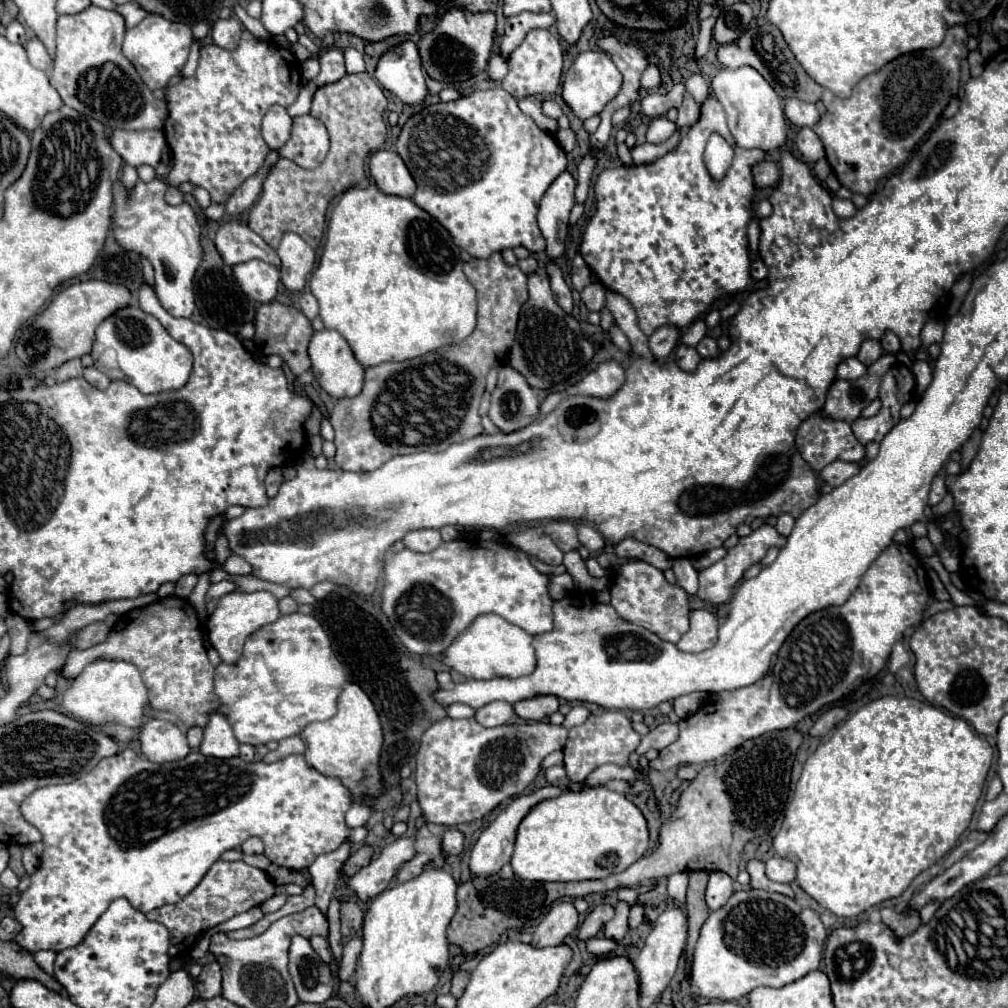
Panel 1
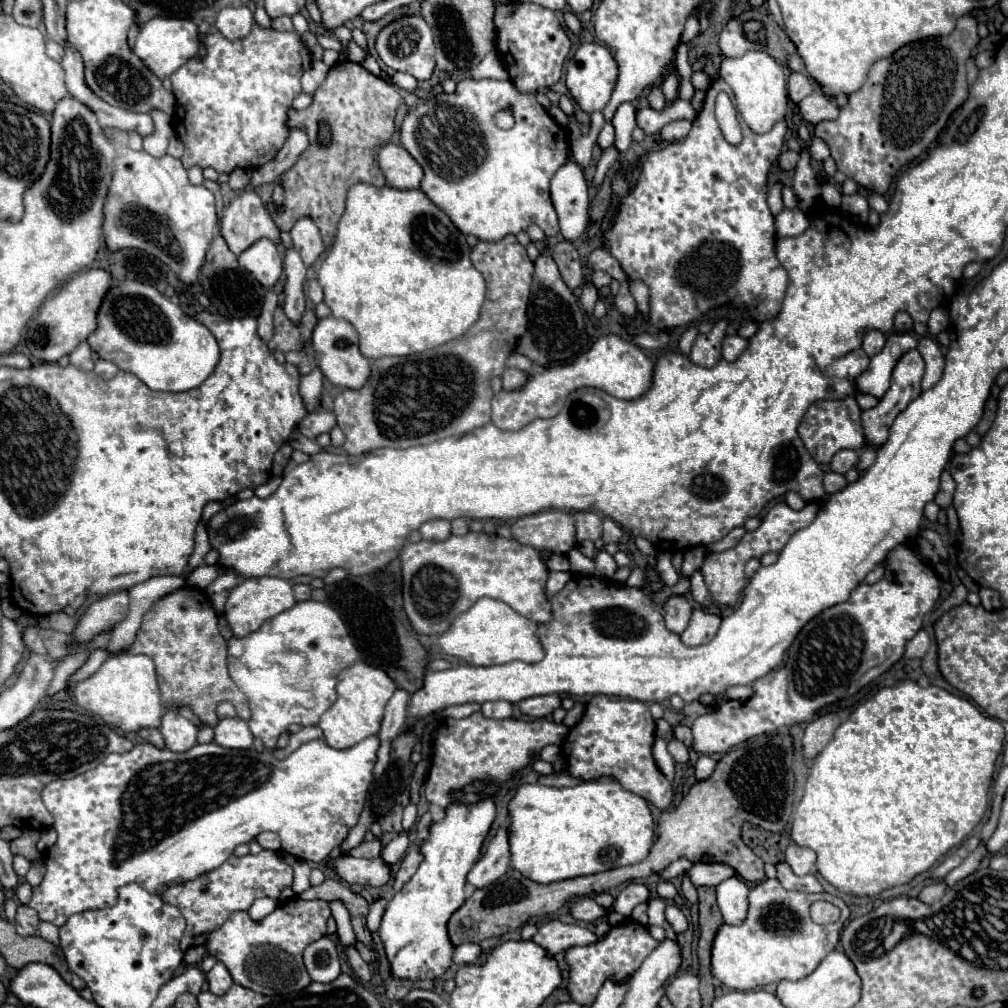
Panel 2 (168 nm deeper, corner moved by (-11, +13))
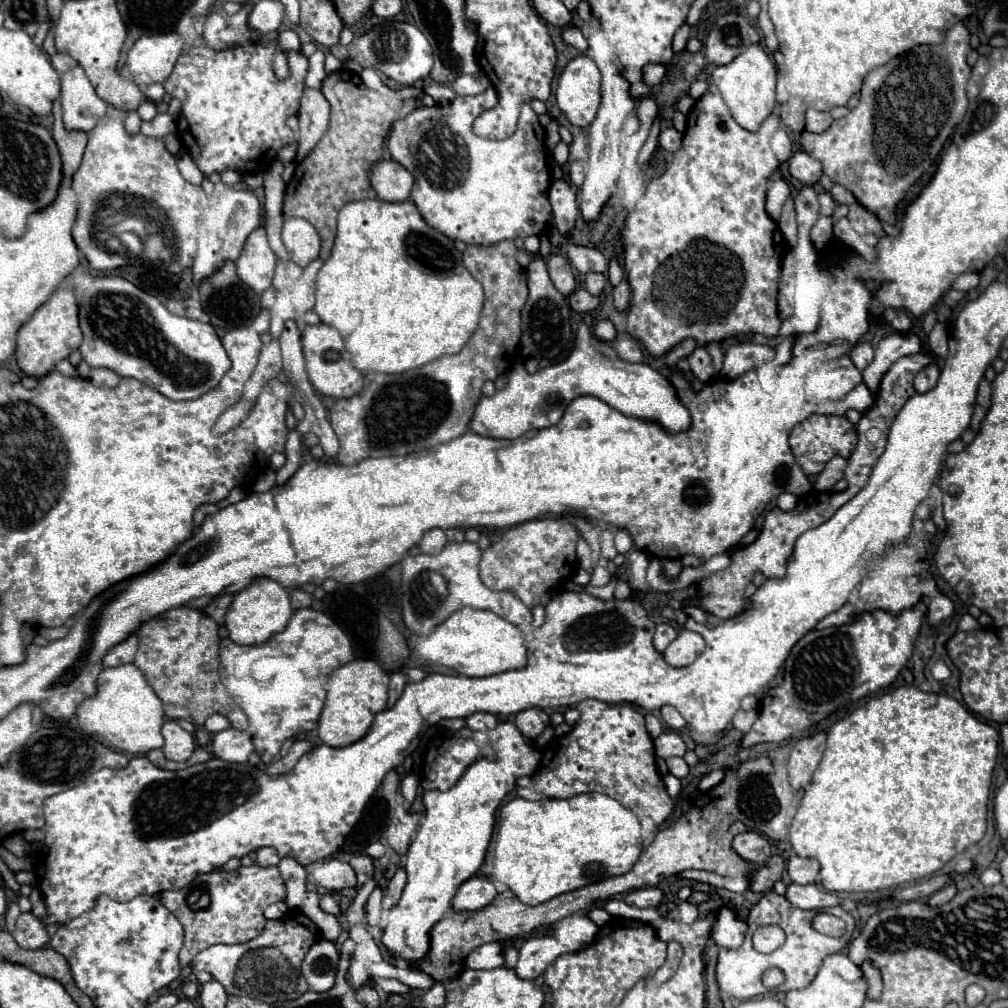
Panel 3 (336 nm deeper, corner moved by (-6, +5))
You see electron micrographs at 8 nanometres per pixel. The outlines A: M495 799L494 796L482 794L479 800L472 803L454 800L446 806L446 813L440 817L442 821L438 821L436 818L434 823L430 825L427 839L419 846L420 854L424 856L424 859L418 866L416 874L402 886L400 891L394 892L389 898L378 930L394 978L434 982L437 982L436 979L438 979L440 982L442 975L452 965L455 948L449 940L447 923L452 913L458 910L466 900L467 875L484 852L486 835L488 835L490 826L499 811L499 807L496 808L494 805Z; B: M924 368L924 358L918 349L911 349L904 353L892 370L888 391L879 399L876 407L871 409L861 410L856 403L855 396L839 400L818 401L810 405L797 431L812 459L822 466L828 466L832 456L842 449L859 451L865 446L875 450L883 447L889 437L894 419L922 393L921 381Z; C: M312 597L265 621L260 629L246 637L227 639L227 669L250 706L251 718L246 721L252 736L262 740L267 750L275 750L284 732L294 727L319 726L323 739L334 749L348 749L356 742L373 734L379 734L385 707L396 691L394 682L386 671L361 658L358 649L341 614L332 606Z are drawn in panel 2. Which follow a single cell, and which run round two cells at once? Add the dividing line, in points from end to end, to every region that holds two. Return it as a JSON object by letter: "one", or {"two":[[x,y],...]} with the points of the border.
{"A":"one","B":{"two":[[861,410],[860,423],[865,445]]},"C":{"two":[[356,661],[347,666],[337,676],[335,684],[336,698],[319,717],[318,725]]}}

